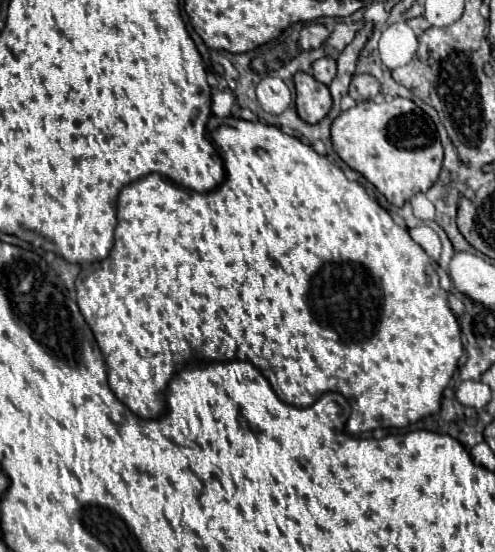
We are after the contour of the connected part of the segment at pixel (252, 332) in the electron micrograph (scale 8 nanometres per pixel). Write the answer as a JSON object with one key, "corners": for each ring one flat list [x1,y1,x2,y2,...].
{"corners":[[210,116,206,130,210,130,210,138,224,160,224,182,204,194,174,186,160,174,148,174,130,182,118,196,118,226,110,256,78,274,75,283,78,306,100,346,108,382,116,398,142,418,158,418,164,410,164,390,182,362,226,362,244,358,266,376,282,402,296,408,312,406,324,392,342,392,354,402,354,412,346,426,346,432,354,436,374,428,408,426,424,416,436,414,440,410,442,390,448,386,462,356,460,326,448,306,448,292,438,284,438,264,410,238,408,230,400,228,392,216,368,196,362,184,350,182,338,166,328,162,326,156,320,156,310,144,282,132,278,126,234,116]]}

